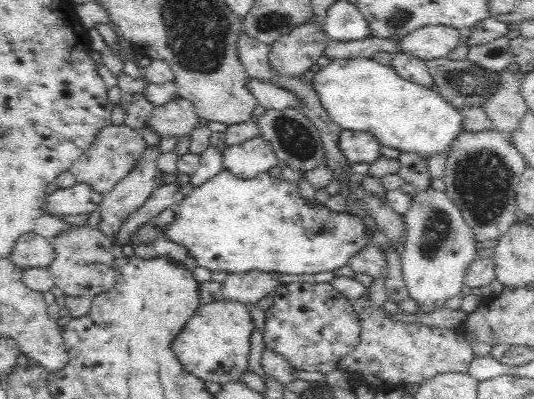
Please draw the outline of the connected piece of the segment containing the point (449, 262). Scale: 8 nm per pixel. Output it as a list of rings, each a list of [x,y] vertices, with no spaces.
[[[430,188],[419,191],[411,198],[411,206],[405,214],[407,236],[400,251],[403,280],[408,289],[409,298],[422,306],[422,314],[434,312],[448,298],[461,294],[465,282],[465,274],[474,259],[478,258],[476,242],[471,226],[466,224],[462,211],[448,198],[445,192]]]

